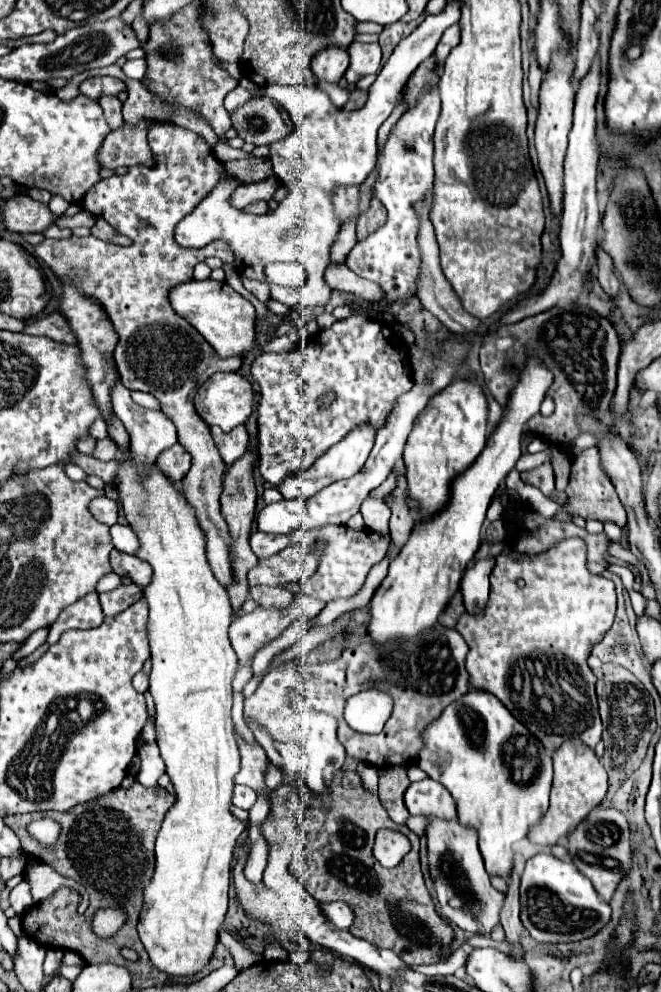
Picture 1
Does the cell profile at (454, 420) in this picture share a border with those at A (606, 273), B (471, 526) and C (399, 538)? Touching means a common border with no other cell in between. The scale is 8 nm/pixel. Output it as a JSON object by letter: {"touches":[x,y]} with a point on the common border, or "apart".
{"A":"apart","B":{"touches":[456,477]},"C":{"touches":[406,482]}}

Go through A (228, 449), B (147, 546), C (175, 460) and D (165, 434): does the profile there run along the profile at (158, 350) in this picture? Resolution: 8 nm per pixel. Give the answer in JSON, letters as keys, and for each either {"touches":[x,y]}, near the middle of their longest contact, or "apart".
{"A":{"touches":[217,448]},"B":{"touches":[204,536]},"C":{"touches":[191,460]},"D":{"touches":[172,422]}}

